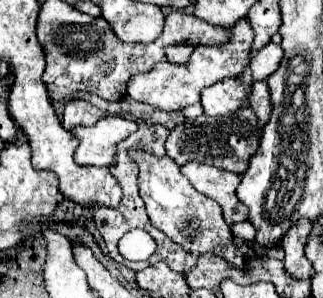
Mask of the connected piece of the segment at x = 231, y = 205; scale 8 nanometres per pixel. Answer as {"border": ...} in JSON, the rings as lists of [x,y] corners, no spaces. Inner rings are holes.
{"border":[[[189,162],[189,164],[181,166],[181,172],[189,178],[193,188],[197,188],[201,194],[213,198],[221,206],[223,218],[229,226],[247,220],[249,212],[245,210],[245,204],[241,204],[235,194],[241,176],[221,170],[217,166],[203,164],[203,162]]]}

